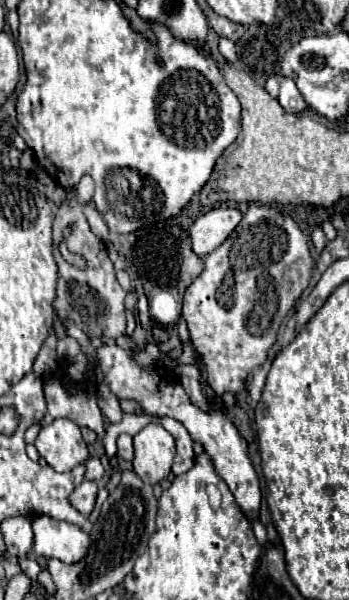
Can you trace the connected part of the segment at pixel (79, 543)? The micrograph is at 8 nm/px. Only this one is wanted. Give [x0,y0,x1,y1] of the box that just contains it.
[31,516,89,564]

